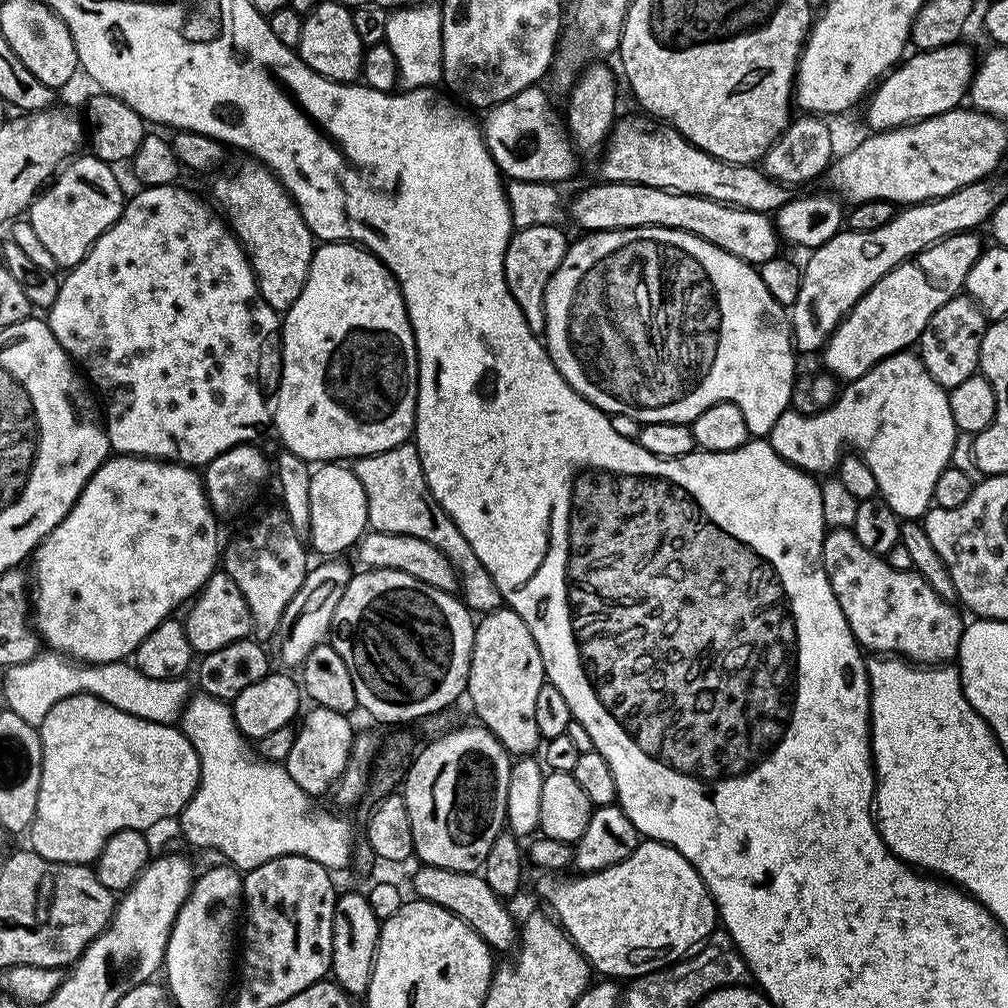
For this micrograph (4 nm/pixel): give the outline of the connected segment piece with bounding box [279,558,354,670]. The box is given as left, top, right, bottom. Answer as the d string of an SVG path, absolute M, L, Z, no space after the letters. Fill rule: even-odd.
M328 558L320 562L324 564L317 568L316 565L309 567L298 594L290 598L290 606L286 606L286 614L279 626L279 631L284 632L280 640L280 660L285 664L281 664L285 669L299 669L310 650L329 639L334 610L338 610L338 602L342 602L342 594L346 594L346 586L354 575L353 569L348 569L342 561L340 558Z

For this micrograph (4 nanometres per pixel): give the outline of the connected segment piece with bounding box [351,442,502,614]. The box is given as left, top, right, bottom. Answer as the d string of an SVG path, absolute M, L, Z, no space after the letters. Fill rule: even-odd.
M405 442L385 452L361 456L351 465L352 472L362 482L368 503L368 528L373 532L390 534L410 534L410 538L422 538L430 546L438 546L446 558L456 567L458 588L462 593L465 608L473 614L487 614L501 607L500 591L496 589L494 578L482 566L478 554L466 542L462 530L448 517L446 510L430 494L428 483L422 470L420 455L415 443Z

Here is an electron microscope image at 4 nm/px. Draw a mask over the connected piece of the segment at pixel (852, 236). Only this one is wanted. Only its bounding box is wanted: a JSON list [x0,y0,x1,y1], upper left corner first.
[790,178,1006,353]

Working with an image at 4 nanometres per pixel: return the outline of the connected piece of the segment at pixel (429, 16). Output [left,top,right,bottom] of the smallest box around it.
[386,3,444,89]

